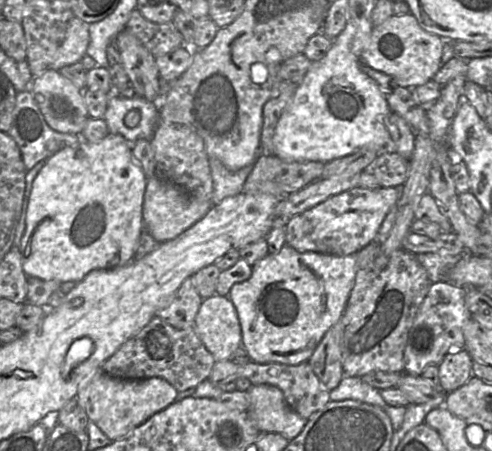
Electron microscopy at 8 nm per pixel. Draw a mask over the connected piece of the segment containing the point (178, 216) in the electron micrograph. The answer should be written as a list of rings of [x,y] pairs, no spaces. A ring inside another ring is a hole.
[[[156,175],[147,179],[143,201],[144,229],[158,242],[172,240],[202,219],[213,206],[212,202],[200,200],[181,188],[159,179]]]

